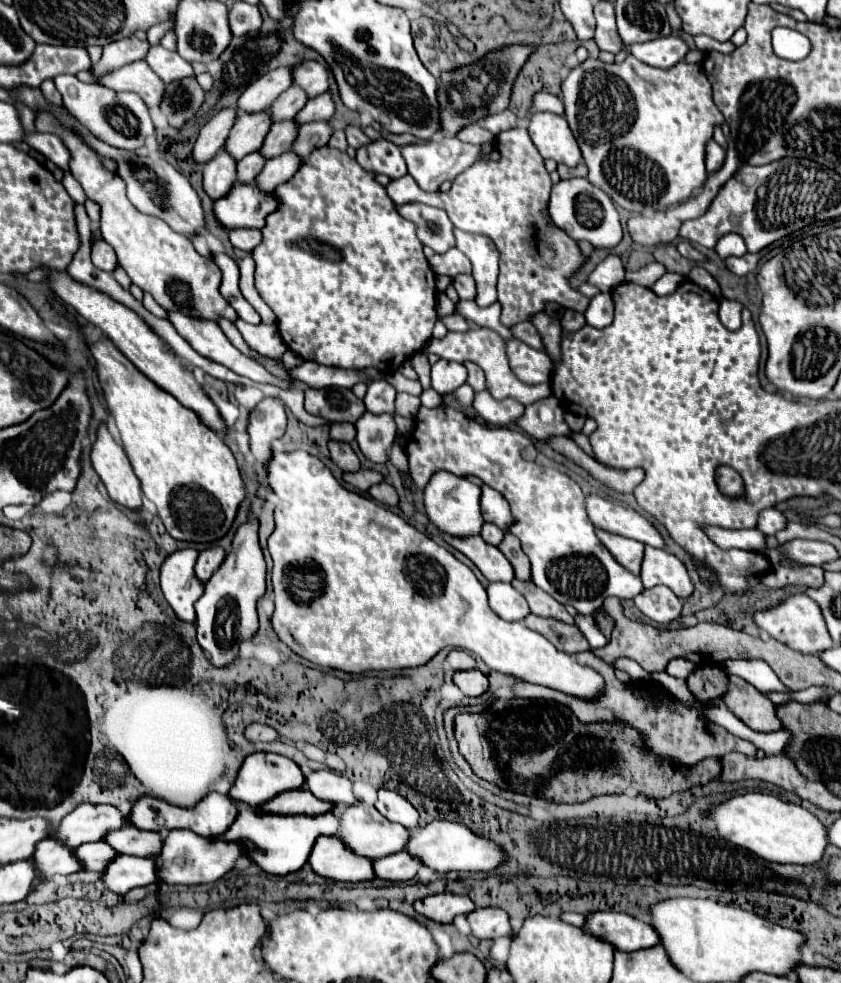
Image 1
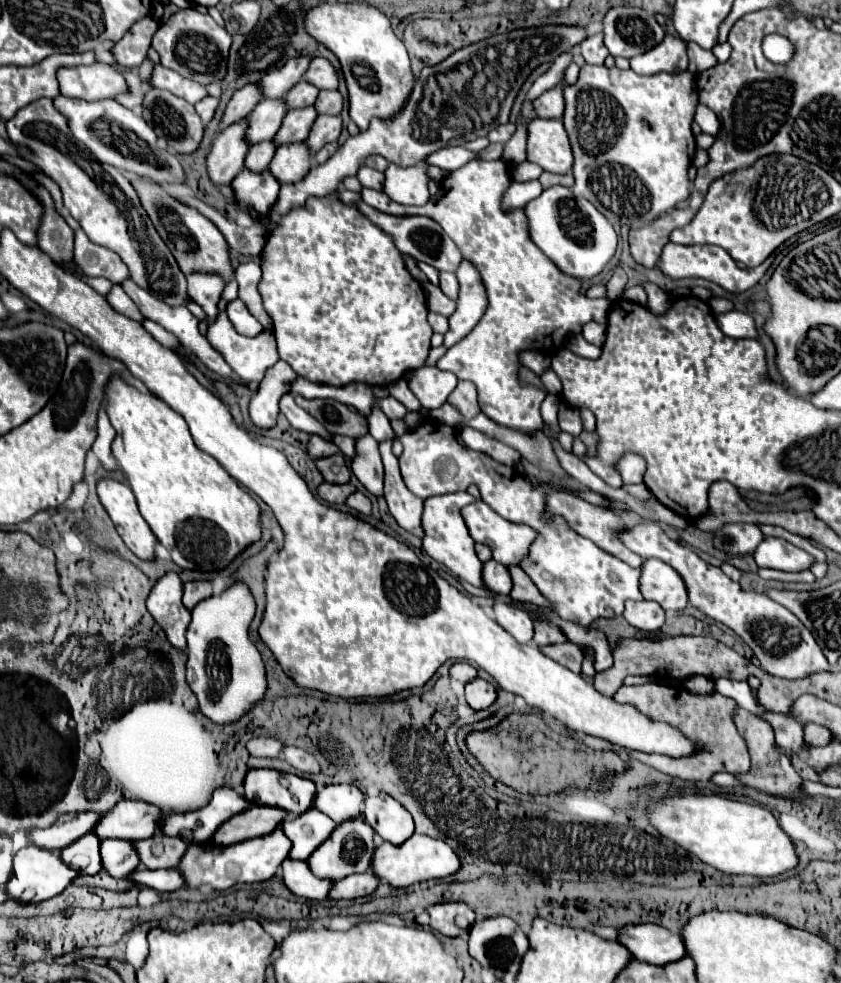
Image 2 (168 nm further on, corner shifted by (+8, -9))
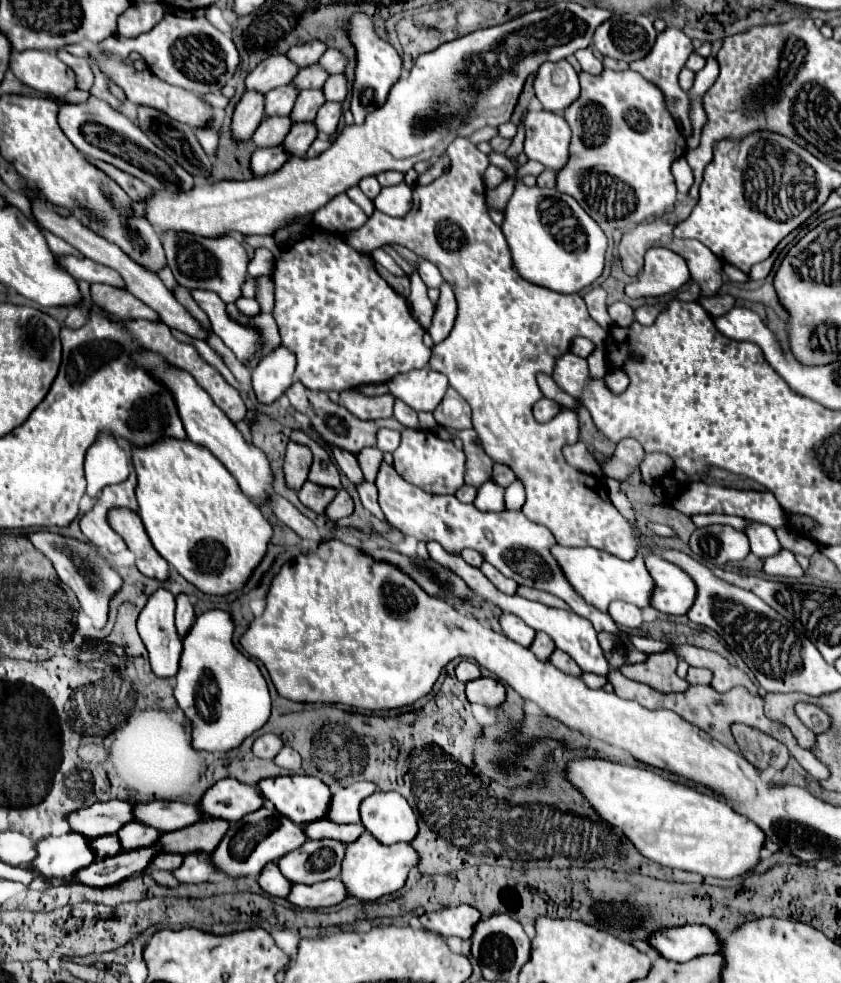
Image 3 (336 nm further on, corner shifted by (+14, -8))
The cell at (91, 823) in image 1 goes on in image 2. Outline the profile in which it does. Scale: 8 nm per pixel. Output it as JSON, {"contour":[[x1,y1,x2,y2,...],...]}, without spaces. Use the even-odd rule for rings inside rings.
{"contour":[[119,801,109,813,105,813,97,821,93,835,97,835,99,841,147,839,157,831,159,817,163,815,153,805,147,805,143,801]]}

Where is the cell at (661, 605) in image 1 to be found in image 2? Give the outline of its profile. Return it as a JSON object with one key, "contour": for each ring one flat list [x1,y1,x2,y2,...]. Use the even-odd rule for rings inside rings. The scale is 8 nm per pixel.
{"contour":[[627,601,623,617,641,631,657,631,665,623,665,611,655,601]]}

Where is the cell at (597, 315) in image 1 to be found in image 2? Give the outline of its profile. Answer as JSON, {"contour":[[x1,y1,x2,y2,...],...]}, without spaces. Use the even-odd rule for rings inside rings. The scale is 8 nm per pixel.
{"contour":[[587,323,587,325,583,327,583,337,585,337,589,343,601,347,603,341,605,341,605,325,599,325,599,323]]}

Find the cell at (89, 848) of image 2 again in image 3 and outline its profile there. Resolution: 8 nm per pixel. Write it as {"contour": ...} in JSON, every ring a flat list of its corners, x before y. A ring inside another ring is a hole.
{"contour":[[109,834,109,836,99,836,93,840,93,850,97,850,97,858,105,858,105,856,115,856,117,852,121,852,121,842,117,834]]}

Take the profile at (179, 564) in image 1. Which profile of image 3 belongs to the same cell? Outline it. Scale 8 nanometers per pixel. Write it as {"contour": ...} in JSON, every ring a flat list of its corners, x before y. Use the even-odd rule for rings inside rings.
{"contour":[[159,588,155,594,149,596,149,602,145,604,145,608,139,614,137,630,149,652,149,662,151,662,153,674,159,678,173,678,179,670,179,658,181,658,183,646,181,646,181,640,179,640,177,628,175,628,175,596,169,590]]}

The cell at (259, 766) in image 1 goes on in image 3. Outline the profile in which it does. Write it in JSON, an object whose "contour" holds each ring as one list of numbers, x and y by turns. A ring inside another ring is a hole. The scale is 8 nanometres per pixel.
{"contour":[[279,776,259,782,261,794,297,824,327,818,331,790,315,776]]}

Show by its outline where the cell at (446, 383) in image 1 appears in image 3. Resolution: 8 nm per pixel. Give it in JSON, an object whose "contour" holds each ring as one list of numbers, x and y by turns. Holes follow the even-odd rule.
{"contour":[[431,368,397,374,393,376,393,380,387,382,389,392,395,398,403,400,407,406,411,406,415,412,435,410,437,404,443,400,447,386,449,384,445,376,433,372]]}

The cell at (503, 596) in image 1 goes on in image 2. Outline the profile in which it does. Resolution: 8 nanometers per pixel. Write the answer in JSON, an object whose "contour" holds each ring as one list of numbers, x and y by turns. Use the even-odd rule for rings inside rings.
{"contour":[[497,601,493,605,495,611,495,621,507,631,511,633,519,643,531,643,533,639,533,619,517,607,511,607,507,603]]}

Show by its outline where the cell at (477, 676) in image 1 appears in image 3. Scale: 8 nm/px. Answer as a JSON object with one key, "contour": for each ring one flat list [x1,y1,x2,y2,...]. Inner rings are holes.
{"contour":[[477,678,467,682,467,698,473,704,499,706,505,702,505,686,493,678]]}

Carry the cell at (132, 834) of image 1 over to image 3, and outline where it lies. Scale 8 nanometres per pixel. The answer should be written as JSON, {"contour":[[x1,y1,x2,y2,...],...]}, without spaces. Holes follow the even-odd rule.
{"contour":[[165,852,165,856,155,856,151,864,161,870,173,872,173,870,177,870,177,868,183,864,183,858,185,858,183,854,167,854,167,852]]}

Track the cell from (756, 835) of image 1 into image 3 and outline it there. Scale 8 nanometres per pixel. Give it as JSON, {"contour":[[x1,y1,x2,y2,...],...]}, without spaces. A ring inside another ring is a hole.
{"contour":[[573,758,565,768,565,778,583,794,603,822,619,828,645,858,661,866,713,878,735,878,749,872,759,862,759,852,765,842,763,832,749,818,737,814,727,802,717,800,715,796,701,794,695,788,679,782,671,782,651,770,611,762,607,758]]}

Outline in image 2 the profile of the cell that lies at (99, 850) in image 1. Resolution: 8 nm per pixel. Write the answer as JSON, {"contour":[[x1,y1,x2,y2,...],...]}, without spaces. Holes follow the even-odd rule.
{"contour":[[103,841,101,843,101,865,103,871,111,877,119,879,131,873,139,865,135,851,131,849,129,841]]}

